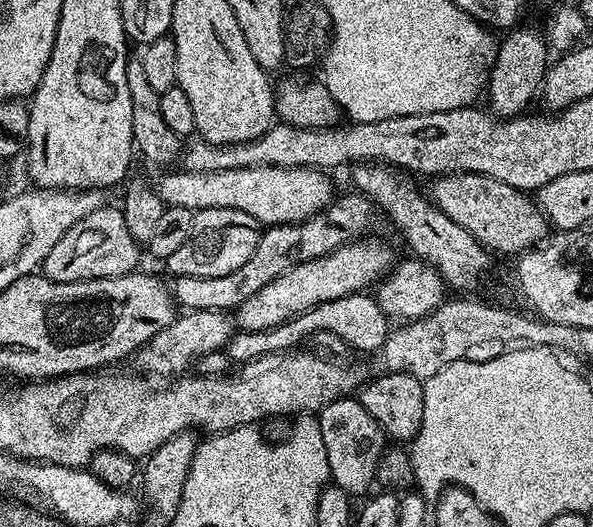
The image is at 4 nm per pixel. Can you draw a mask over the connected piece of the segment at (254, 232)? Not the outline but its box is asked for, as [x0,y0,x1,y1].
[164,209,262,277]

